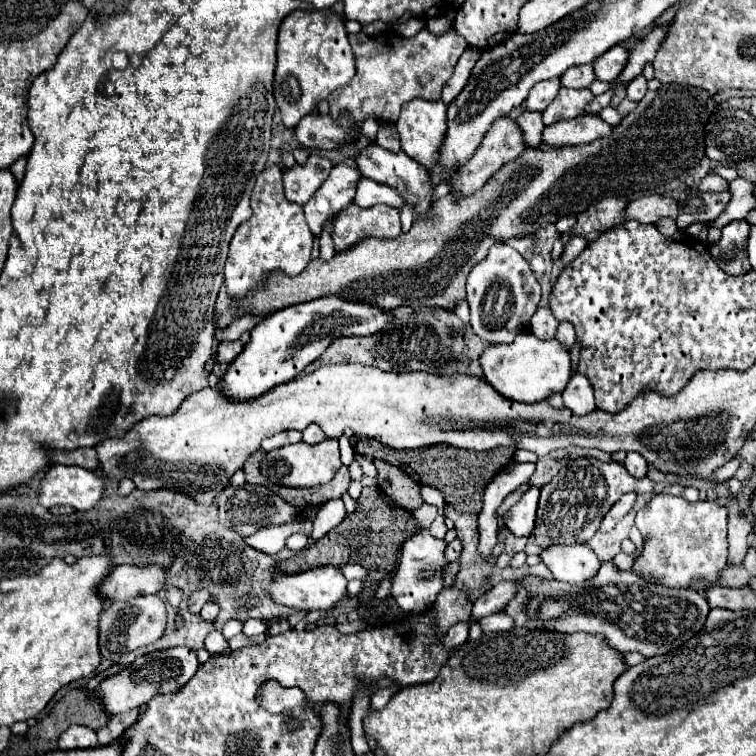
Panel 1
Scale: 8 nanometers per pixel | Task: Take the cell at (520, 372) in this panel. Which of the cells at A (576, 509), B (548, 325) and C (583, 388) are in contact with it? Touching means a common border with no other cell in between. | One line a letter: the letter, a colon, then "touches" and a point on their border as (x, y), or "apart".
A: apart
B: touches (540, 338)
C: touches (568, 383)

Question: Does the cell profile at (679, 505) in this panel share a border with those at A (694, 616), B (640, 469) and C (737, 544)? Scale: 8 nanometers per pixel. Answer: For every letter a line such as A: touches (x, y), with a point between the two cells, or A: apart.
A: touches (656, 583)
B: apart
C: touches (727, 535)

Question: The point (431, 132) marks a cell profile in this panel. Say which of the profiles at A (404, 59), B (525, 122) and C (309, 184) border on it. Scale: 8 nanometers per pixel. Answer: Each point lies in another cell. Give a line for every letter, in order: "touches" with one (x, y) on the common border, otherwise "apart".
A: touches (411, 100)
B: apart
C: apart

